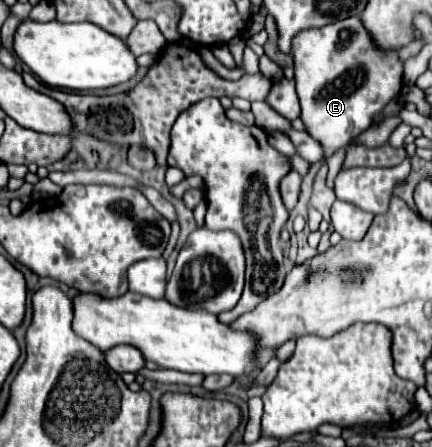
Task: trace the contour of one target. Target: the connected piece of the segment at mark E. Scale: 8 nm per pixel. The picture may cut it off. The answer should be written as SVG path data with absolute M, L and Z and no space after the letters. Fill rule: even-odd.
M359 16L323 28L307 28L291 42L297 94L301 100L299 118L303 120L307 134L321 144L325 152L323 160L327 160L365 132L371 126L373 116L399 94L403 64L399 62L397 52L381 54L375 48Z

